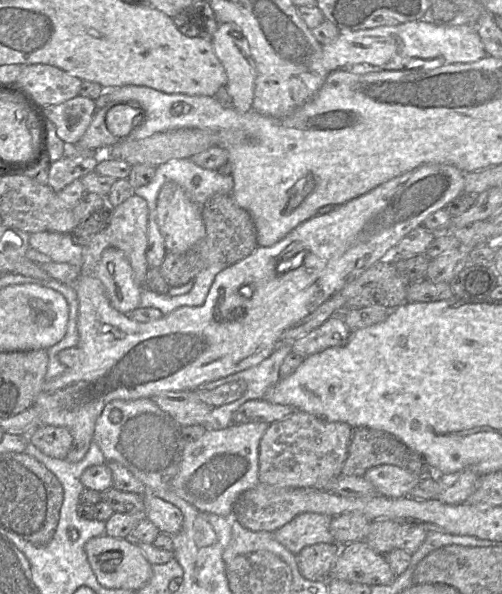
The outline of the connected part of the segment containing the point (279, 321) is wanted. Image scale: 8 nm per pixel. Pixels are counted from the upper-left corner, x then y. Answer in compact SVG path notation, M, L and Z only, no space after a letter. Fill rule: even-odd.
M447 164L421 165L377 186L373 190L351 201L348 201L347 203L337 205L335 209L326 214L311 217L298 225L279 242L270 247L262 247L258 245L258 247L256 247L256 249L246 258L230 265L216 275L205 302L202 305L182 306L157 320L149 322L138 322L132 320L127 314L117 311L111 305L105 288L98 278L96 278L94 275L80 275L73 283L73 287L77 293L79 303L78 347L81 349L81 359L76 366L67 368L61 375L52 380L45 381L42 390L37 396L35 402L32 404L38 411L38 425L52 425L67 428L72 434L73 442L65 459L73 463L79 462L86 455L93 440L96 421L103 411L105 405L109 402L117 399L135 400L140 398L150 398L168 391L192 391L200 388L201 385L205 383L216 381L231 374L258 365L263 360L268 358L277 348L281 342L281 335L286 329L315 311L326 300L332 297L335 293L340 292L344 286L355 280L372 265L380 260L386 260L390 256L387 256L387 252L396 246L404 236L406 236L413 229L424 225L424 221L429 215L440 209L444 209L449 202L459 197L463 193L463 189L464 173L458 168Z

